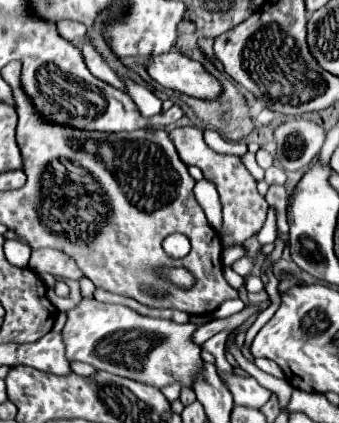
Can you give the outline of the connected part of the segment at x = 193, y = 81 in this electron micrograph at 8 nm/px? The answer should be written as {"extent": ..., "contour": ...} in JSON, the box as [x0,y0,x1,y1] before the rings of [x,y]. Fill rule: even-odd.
{"extent":[146,52,222,100],"contour":[[[168,52],[156,56],[146,68],[148,74],[164,88],[172,88],[200,100],[216,100],[222,94],[220,80],[186,54]]]}

